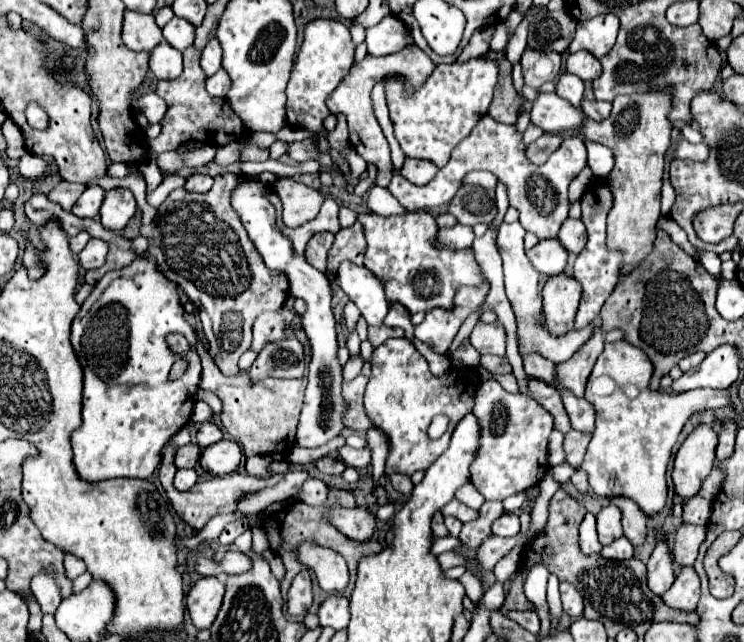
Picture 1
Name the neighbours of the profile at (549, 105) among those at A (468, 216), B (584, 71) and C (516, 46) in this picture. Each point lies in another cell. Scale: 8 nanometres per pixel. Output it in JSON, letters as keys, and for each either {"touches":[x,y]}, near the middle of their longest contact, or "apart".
{"A":"apart","B":"apart","C":"apart"}

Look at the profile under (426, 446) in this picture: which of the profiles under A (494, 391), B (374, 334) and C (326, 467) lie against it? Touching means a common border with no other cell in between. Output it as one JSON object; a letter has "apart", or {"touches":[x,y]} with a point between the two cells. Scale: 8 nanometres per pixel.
{"A":{"touches":[474,397]},"B":{"touches":[387,339]},"C":"apart"}

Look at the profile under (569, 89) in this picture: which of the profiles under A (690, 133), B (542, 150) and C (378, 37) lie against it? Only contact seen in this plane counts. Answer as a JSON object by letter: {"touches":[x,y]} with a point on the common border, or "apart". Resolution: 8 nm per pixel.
{"A":"apart","B":"apart","C":"apart"}

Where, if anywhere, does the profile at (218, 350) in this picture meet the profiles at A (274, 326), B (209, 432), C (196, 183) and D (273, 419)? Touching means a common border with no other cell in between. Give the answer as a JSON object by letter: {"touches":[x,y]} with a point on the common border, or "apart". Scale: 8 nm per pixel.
{"A":{"touches":[253,323]},"B":"apart","C":{"touches":[200,192]},"D":{"touches":[217,365]}}

